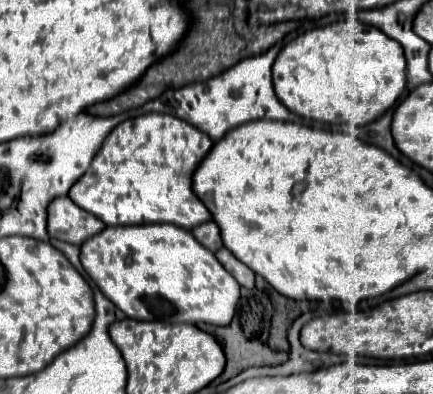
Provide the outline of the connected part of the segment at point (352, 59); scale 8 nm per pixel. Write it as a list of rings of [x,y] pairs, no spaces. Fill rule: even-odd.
[[[344,20],[304,32],[284,46],[272,66],[272,82],[280,102],[302,118],[364,126],[378,120],[402,96],[406,88],[406,58],[402,46],[382,34],[382,30],[366,26],[358,20]]]

